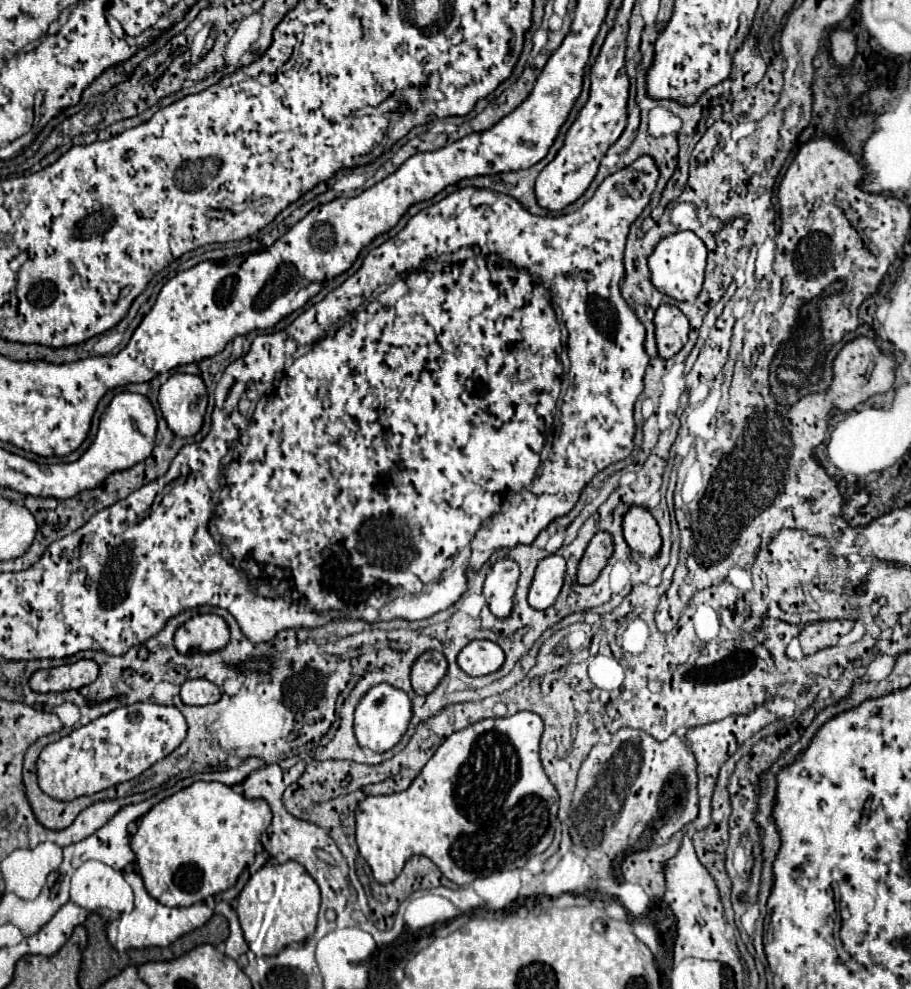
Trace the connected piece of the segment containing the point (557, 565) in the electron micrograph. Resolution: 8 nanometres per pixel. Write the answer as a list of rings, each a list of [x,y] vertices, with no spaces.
[[[559,554],[543,558],[535,570],[529,590],[529,604],[535,610],[547,610],[555,604],[565,578],[565,560]]]

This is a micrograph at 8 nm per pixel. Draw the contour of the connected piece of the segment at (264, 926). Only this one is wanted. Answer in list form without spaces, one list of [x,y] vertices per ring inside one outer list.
[[[285,862],[285,864],[277,864],[277,866],[265,864],[261,870],[257,870],[249,878],[243,892],[237,898],[239,922],[243,928],[245,940],[253,952],[277,952],[279,954],[291,942],[305,940],[307,936],[311,936],[315,932],[317,912],[319,912],[319,886],[299,862]]]

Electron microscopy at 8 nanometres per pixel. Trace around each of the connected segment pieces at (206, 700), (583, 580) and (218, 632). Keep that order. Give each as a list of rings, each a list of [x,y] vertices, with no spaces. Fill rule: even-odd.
[[[185,680],[181,684],[181,700],[185,704],[191,704],[191,706],[205,706],[205,704],[213,704],[221,698],[221,692],[219,688],[209,682],[209,680]]]
[[[597,532],[593,536],[593,540],[589,542],[581,564],[577,568],[577,580],[579,584],[591,584],[593,580],[597,580],[597,576],[601,574],[601,570],[605,568],[607,560],[613,554],[613,538],[609,532]]]
[[[199,614],[185,622],[175,632],[175,648],[179,654],[201,652],[211,654],[225,648],[229,642],[229,628],[217,614]]]

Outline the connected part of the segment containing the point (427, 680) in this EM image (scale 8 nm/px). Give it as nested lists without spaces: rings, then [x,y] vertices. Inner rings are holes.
[[[441,652],[421,654],[411,668],[411,684],[417,694],[429,694],[437,688],[447,672],[447,660]]]

